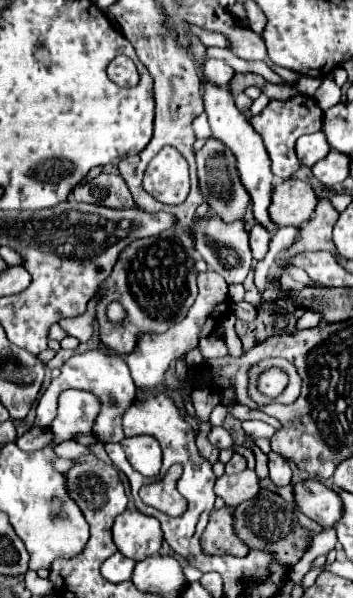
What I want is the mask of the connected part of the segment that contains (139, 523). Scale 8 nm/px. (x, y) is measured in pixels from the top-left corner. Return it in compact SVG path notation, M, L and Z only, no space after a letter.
M124 511L116 517L114 543L124 557L142 561L150 555L156 555L162 547L162 529L158 519L142 515L140 511Z

